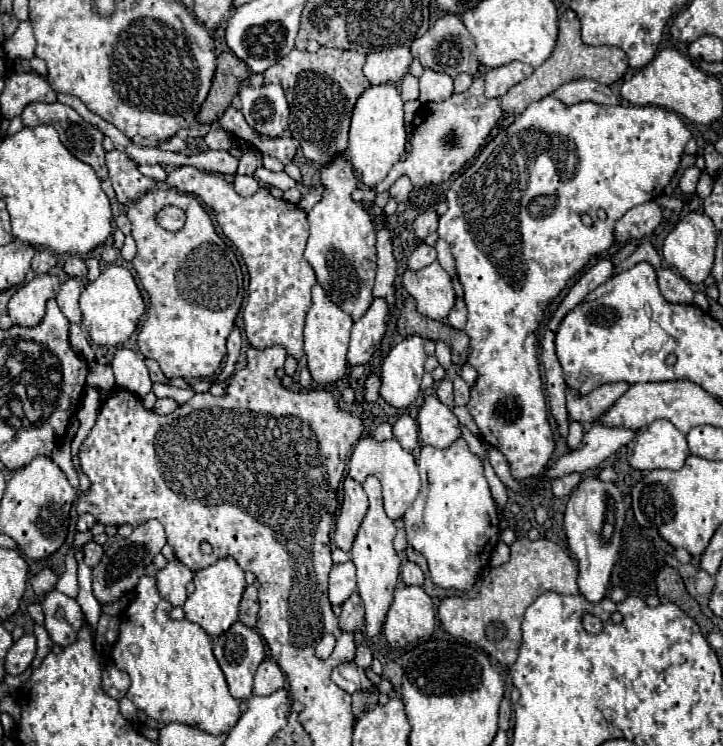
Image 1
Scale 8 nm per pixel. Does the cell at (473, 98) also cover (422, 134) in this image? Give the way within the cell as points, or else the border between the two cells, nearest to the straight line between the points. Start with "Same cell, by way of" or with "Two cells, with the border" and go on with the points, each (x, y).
Same cell, by way of (465, 114)

